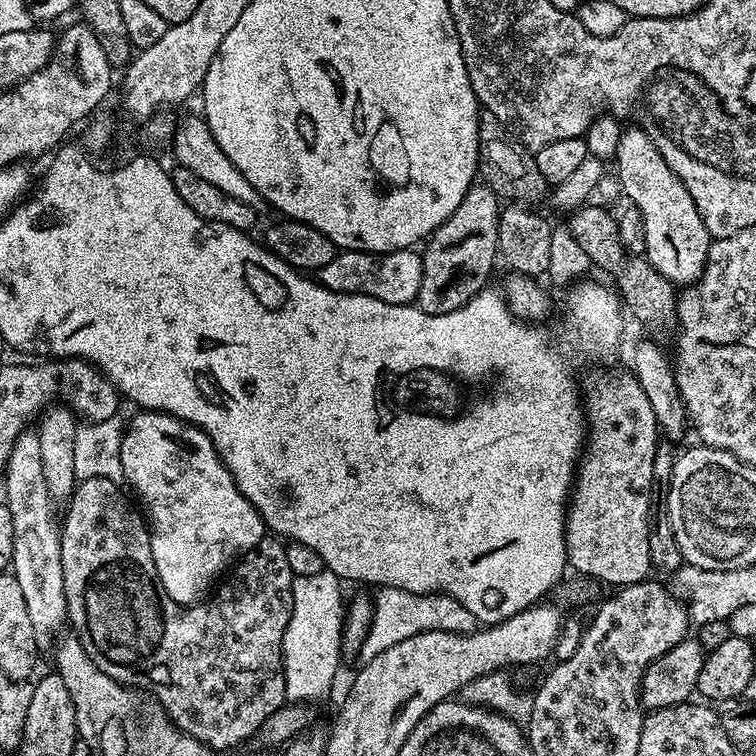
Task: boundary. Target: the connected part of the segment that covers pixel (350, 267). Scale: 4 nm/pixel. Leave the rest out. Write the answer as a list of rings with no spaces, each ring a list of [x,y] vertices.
[[[412,248],[397,252],[337,251],[326,266],[318,269],[318,279],[323,288],[342,294],[357,292],[370,298],[378,298],[387,304],[411,305],[422,286],[422,255]]]

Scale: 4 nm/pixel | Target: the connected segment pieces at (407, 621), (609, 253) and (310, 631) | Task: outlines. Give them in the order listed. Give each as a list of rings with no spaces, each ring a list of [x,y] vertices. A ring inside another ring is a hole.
[[[384,587],[377,591],[373,599],[371,628],[358,656],[363,663],[373,660],[378,654],[390,646],[397,645],[412,638],[414,634],[426,632],[462,633],[475,631],[478,622],[470,610],[462,606],[456,599],[436,593],[434,595],[416,595],[401,587]]]
[[[592,202],[583,208],[577,208],[571,213],[570,231],[578,245],[586,252],[591,263],[602,271],[609,272],[616,281],[615,287],[622,301],[623,307],[628,308],[648,328],[658,332],[671,333],[677,327],[678,292],[672,283],[643,255],[633,254],[624,247],[620,237],[620,221],[615,215],[611,216],[599,203]],[[672,328],[672,329],[671,329]]]
[[[327,570],[292,581],[292,609],[282,638],[286,697],[292,702],[313,702],[324,696],[336,680],[342,661],[342,633],[346,600],[339,576]]]

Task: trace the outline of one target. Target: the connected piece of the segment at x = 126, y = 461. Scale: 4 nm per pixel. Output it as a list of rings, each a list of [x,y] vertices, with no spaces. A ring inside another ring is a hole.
[[[140,410],[135,414],[137,416],[132,421],[127,421],[121,438],[124,480],[129,489],[132,487],[140,495],[139,503],[142,508],[144,503],[147,523],[148,520],[152,523],[152,557],[162,582],[162,590],[166,590],[174,602],[191,606],[203,601],[206,596],[204,591],[208,587],[211,589],[225,575],[223,572],[228,567],[229,571],[241,556],[245,556],[250,549],[258,546],[260,540],[265,539],[264,520],[242,494],[242,490],[238,490],[214,442],[210,442],[204,431],[165,412]]]

